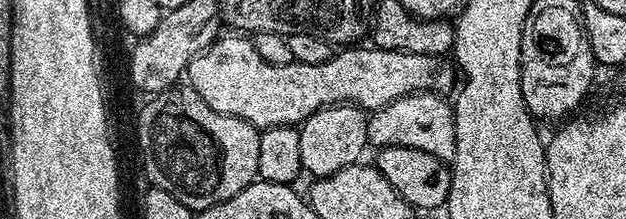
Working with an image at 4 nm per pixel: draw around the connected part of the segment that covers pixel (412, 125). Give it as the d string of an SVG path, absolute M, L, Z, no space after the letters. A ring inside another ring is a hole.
M427 91L424 93L413 93L412 95L408 95L407 97L401 97L400 99L396 99L392 103L388 103L384 107L380 107L379 109L373 110L367 116L366 119L366 140L369 142L371 146L381 147L384 145L399 145L400 147L416 147L420 151L428 151L432 155L436 155L436 159L440 159L441 161L445 161L447 163L453 162L454 160L454 152L456 151L456 127L454 126L454 110L452 108L451 102L449 100L445 101L445 96L439 95L434 91Z

